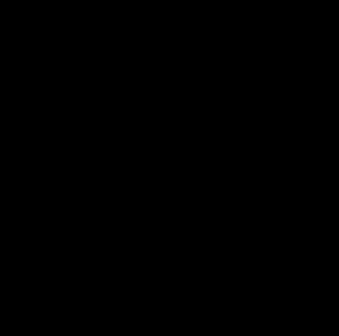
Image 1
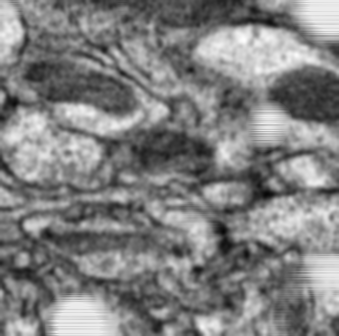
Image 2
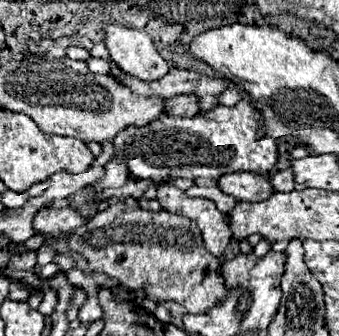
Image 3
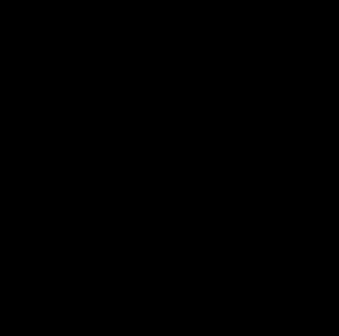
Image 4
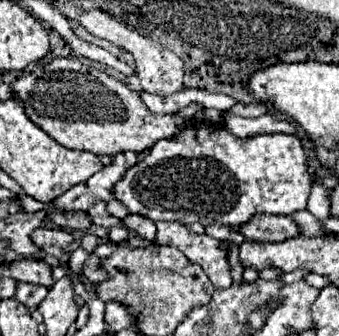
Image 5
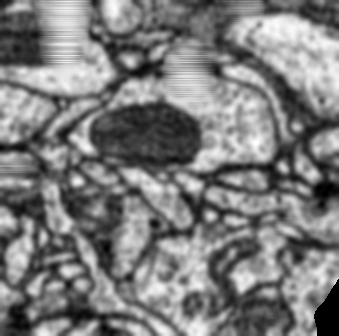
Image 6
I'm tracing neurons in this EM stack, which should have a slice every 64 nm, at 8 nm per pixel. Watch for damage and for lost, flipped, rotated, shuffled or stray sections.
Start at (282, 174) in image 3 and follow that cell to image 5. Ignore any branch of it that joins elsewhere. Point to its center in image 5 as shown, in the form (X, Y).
(304, 220)

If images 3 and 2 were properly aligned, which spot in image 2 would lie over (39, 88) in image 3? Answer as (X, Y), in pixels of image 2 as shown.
(53, 82)

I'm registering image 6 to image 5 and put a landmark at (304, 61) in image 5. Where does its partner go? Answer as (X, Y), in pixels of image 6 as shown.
(265, 9)

